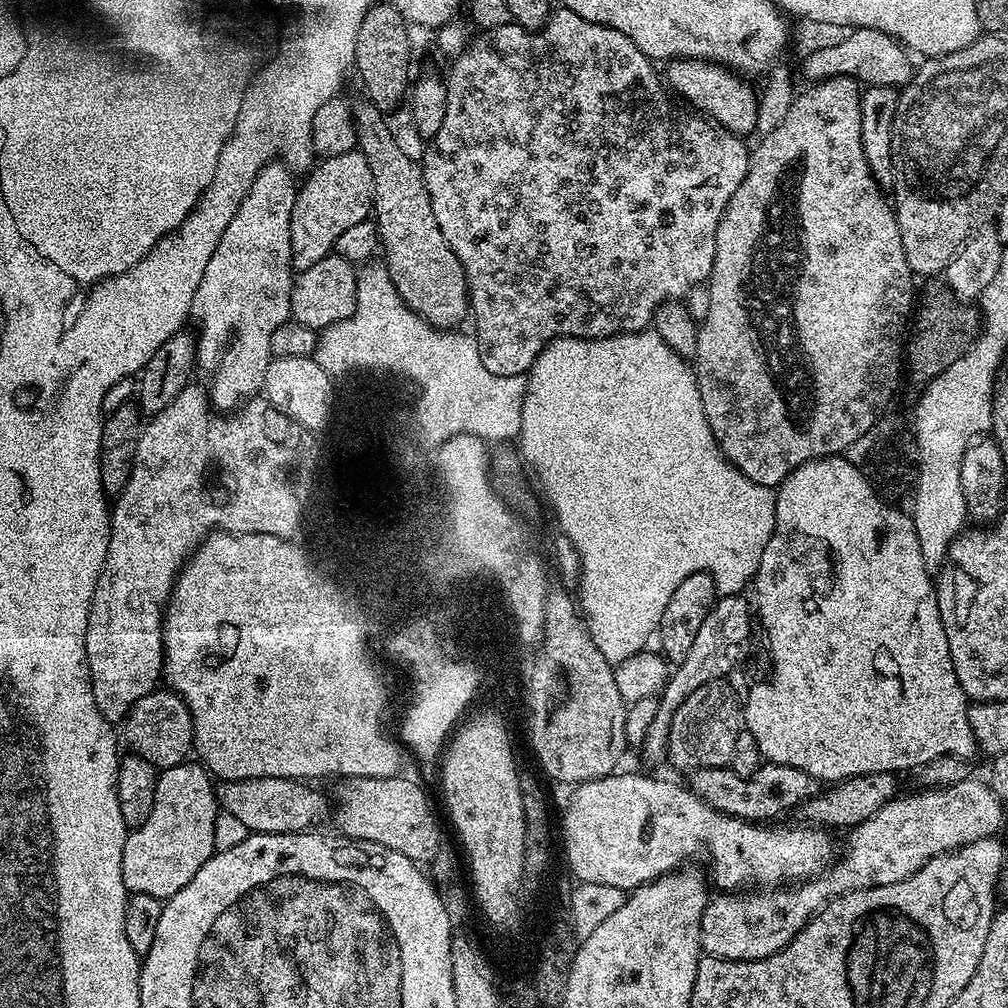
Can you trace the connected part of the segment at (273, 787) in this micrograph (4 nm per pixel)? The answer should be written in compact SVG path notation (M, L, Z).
M258 778L257 780L226 780L216 784L216 799L225 812L234 814L248 827L249 833L286 834L307 832L329 819L328 800L312 788L311 783L290 778Z

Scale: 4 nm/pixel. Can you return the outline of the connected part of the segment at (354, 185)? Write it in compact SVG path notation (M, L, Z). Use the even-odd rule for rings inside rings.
M353 150L346 154L323 157L305 176L308 177L299 185L294 202L294 214L290 218L292 266L297 273L305 272L310 266L314 266L314 262L322 262L322 258L333 255L339 236L345 230L350 230L350 226L369 219L373 211L374 178L370 174L370 162L366 162L360 151Z

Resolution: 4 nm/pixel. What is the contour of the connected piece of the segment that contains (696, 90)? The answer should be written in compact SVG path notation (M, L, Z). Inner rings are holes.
M674 60L667 68L667 87L697 113L711 118L719 127L734 132L741 138L747 137L747 132L756 132L758 92L748 85L751 83L743 75L725 68L723 64L711 64L709 60Z

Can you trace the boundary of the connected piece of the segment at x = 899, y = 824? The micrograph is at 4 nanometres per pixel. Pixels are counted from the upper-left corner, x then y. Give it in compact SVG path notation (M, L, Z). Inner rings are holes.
M969 778L924 791L928 792L916 792L913 796L897 795L896 799L886 802L886 806L882 806L882 810L878 810L874 818L866 818L866 822L851 829L847 833L848 845L844 848L844 857L841 860L839 857L828 871L820 873L819 876L771 890L722 892L718 897L711 897L700 923L700 947L703 953L722 960L761 960L769 957L770 954L784 949L804 929L809 918L835 896L841 896L850 890L890 886L890 882L902 882L902 878L910 878L910 874L914 874L930 858L943 852L953 852L964 844L978 842L987 836L995 837L996 831L1004 824L1005 805L1001 804L999 796L985 781L983 784L980 780Z

